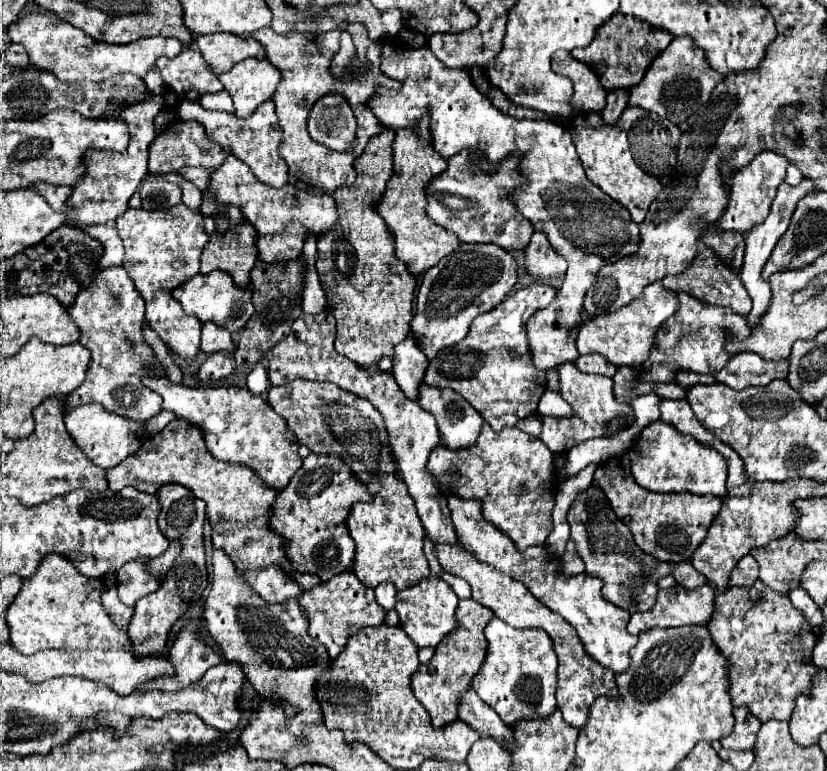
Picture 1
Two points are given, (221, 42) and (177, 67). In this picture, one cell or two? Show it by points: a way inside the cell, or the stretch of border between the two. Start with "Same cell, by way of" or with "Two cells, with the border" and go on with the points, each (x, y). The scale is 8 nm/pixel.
Two cells, with the border (194, 45), (201, 51), (203, 58), (206, 59), (207, 64), (211, 67), (211, 70), (214, 70), (214, 73), (218, 75)

